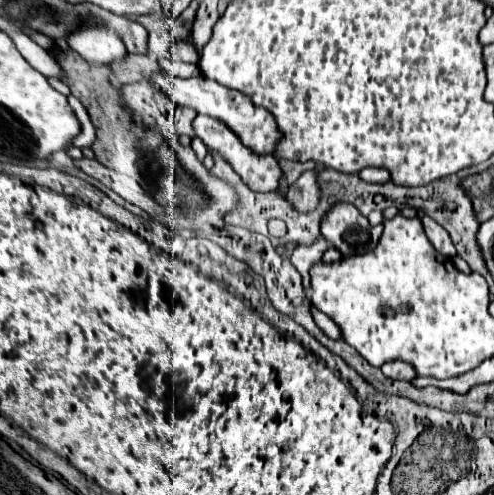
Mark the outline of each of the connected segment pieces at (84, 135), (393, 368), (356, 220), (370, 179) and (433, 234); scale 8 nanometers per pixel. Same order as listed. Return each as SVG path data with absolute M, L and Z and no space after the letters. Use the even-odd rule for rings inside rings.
M69 95L69 105L73 107L73 111L77 113L79 123L81 123L81 135L77 135L77 139L75 139L73 145L79 147L79 149L91 147L91 145L95 143L95 139L97 139L97 133L95 133L95 125L93 125L93 121L91 121L87 109L83 107L83 103L81 103L79 99L75 99L75 97L71 97L71 95Z
M403 361L385 363L385 365L381 367L381 371L383 371L387 377L391 377L391 379L405 379L405 381L409 381L409 379L415 377L415 369L413 369L409 363L403 363Z
M339 203L323 219L323 237L343 255L363 255L377 247L383 225L371 227L367 217L363 217L353 205Z
M367 167L359 173L359 177L367 183L385 183L389 181L389 173L387 171L381 171L381 169L373 169L373 167Z
M429 217L423 219L423 225L425 225L425 233L427 233L429 241L433 243L433 247L447 259L453 259L457 255L457 249L453 245L449 233L441 225L437 225L437 221L433 221Z

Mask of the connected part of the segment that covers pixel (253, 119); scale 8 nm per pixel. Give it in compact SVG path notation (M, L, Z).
M153 73L149 77L149 81L153 85L157 85L159 89L163 89L169 95L169 99L173 99L175 103L187 105L187 107L195 109L197 113L209 115L213 119L221 119L241 139L241 143L245 147L249 147L251 151L255 151L257 155L269 155L273 151L273 147L277 143L277 125L273 123L273 117L263 107L253 105L253 101L247 95L243 95L241 91L223 87L217 81L211 81L203 75L189 77L189 79L177 79L167 73Z

